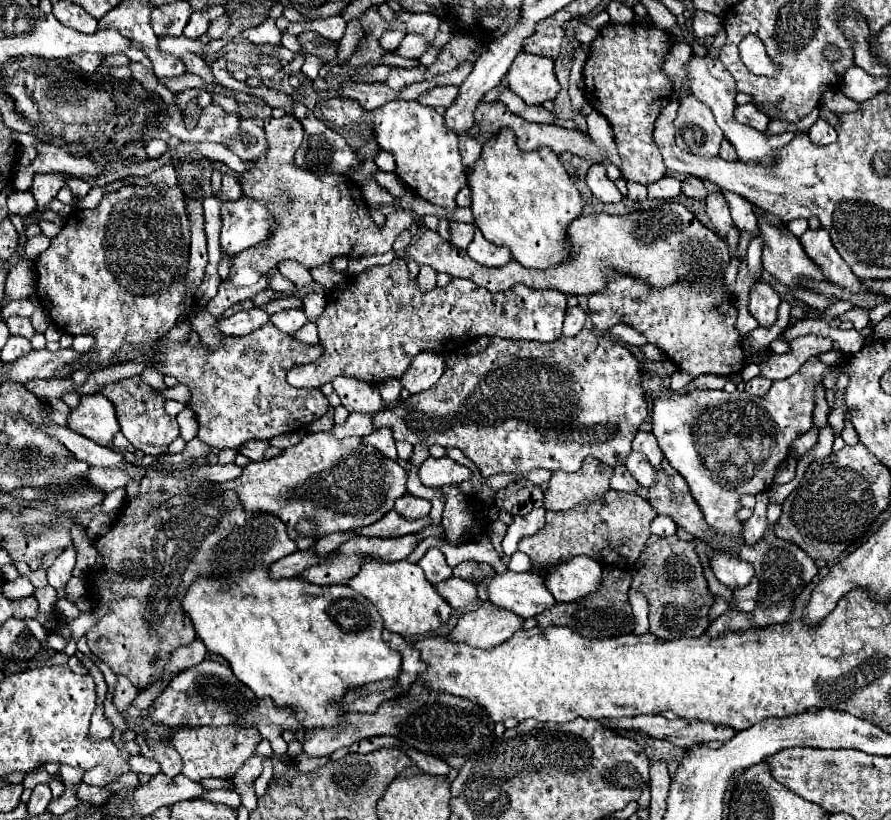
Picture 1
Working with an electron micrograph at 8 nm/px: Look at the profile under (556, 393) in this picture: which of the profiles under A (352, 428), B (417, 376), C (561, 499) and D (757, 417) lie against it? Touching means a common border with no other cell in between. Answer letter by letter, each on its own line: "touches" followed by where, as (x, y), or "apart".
A: touches (372, 422)
B: touches (437, 379)
C: touches (582, 462)
D: touches (641, 381)

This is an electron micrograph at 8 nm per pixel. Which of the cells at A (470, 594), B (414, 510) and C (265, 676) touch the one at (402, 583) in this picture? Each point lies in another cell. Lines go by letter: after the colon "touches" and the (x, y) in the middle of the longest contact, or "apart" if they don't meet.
A: touches (443, 598)
B: apart
C: touches (370, 601)

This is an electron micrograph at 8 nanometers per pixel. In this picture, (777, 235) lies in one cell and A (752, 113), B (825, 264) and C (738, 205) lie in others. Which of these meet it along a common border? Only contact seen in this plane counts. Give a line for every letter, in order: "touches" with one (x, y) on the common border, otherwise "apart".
A: apart
B: touches (811, 259)
C: touches (758, 225)

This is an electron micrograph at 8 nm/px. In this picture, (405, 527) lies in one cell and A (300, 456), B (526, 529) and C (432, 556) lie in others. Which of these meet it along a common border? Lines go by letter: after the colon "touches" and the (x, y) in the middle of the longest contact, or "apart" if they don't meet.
A: touches (374, 522)
B: apart
C: apart

